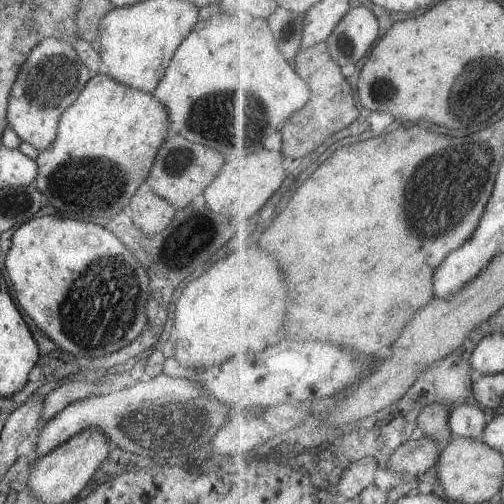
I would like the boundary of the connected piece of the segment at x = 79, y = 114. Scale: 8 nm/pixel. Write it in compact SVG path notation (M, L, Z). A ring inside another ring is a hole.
M94 75L91 76L86 86L80 91L78 98L71 104L61 115L57 126L56 140L50 149L45 151L39 151L37 159L35 160L38 165L37 178L32 181L29 186L34 187L40 192L46 194L46 200L50 206L54 206L56 210L60 212L68 212L68 214L82 214L84 218L92 220L92 218L110 218L114 214L118 214L120 210L128 209L131 198L134 196L136 189L147 180L150 169L153 167L157 152L164 144L164 141L168 138L168 135L172 134L171 126L169 125L169 116L167 108L153 95L153 93L147 93L141 90L136 90L131 86L126 86L116 79L106 75Z

